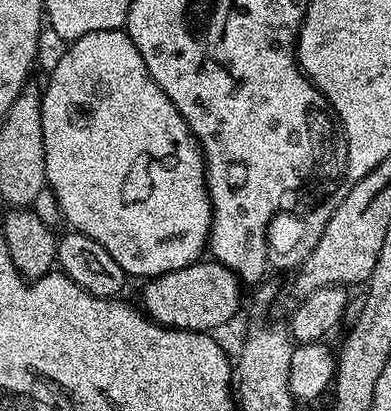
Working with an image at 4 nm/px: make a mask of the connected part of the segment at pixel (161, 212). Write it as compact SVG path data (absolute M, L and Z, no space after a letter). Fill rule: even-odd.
M123 29L103 30L102 32L90 32L82 36L77 42L71 43L68 50L56 62L48 83L43 83L40 95L40 107L42 108L42 136L46 148L46 180L47 189L56 193L56 202L64 213L64 218L69 222L71 229L77 234L90 236L90 240L98 240L114 260L124 269L125 275L132 274L139 280L157 278L159 274L174 272L178 268L186 268L190 264L201 261L205 253L208 236L212 233L212 201L208 199L208 180L204 169L204 151L200 149L199 142L192 136L186 120L178 112L178 108L158 88L158 84L150 76L138 48L134 48L132 39Z

